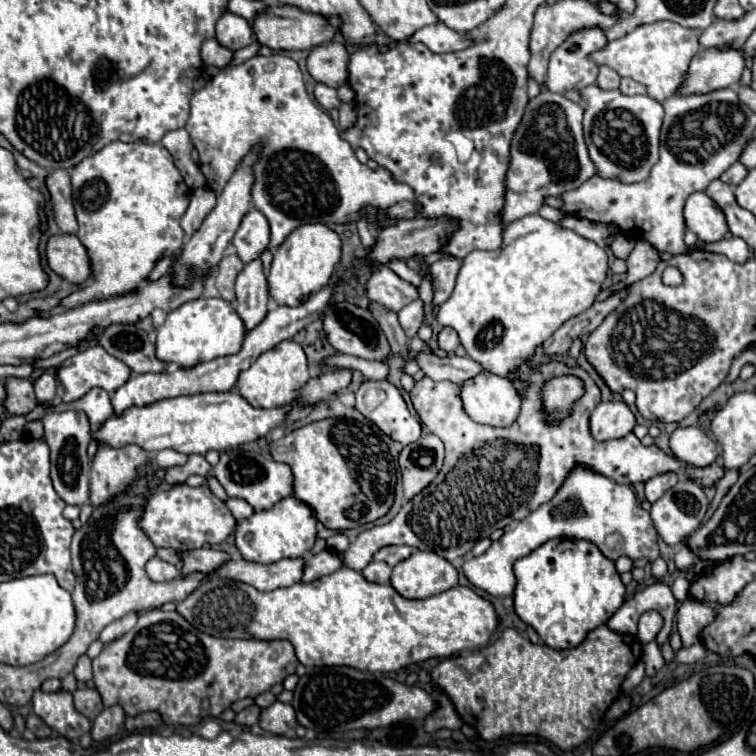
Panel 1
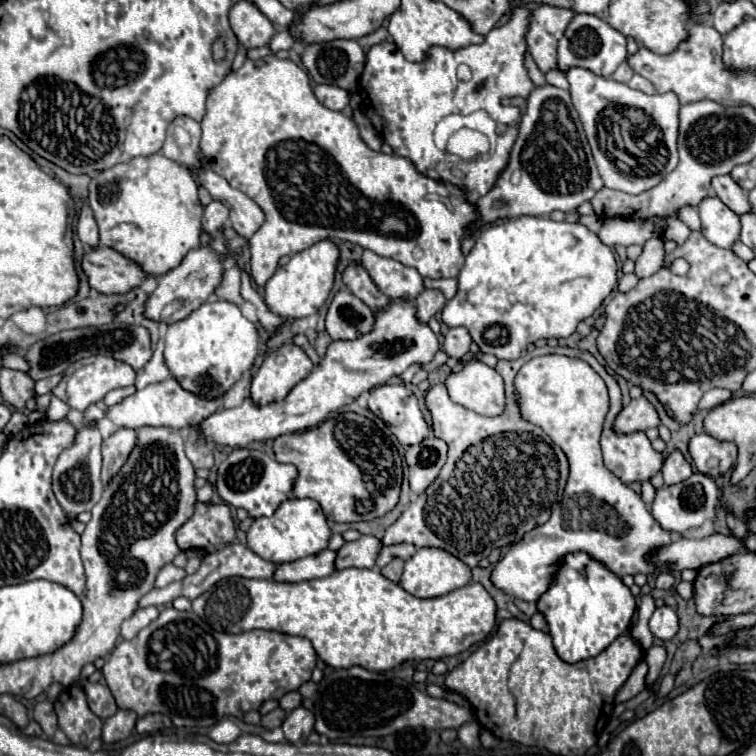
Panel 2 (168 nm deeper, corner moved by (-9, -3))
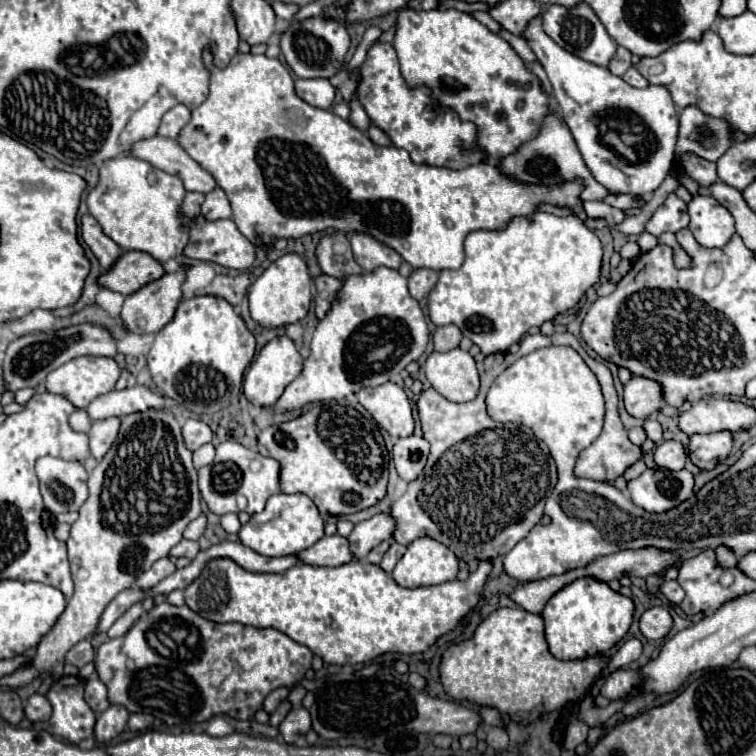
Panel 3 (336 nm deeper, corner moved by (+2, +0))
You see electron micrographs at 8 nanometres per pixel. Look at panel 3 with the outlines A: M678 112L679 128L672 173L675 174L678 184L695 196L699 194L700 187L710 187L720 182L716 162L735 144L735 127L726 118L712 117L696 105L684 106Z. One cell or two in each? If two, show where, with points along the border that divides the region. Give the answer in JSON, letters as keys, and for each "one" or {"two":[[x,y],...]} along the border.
{"A":{"two":[[715,163],[694,155],[686,155],[681,160],[684,169],[701,186]]}}

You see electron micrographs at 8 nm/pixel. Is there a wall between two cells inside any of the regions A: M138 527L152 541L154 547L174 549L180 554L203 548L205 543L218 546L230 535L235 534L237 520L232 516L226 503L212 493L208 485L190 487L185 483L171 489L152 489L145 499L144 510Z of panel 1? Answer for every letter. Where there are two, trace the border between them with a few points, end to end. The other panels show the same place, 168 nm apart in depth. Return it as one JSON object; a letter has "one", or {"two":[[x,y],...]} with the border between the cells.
{"A":"one"}

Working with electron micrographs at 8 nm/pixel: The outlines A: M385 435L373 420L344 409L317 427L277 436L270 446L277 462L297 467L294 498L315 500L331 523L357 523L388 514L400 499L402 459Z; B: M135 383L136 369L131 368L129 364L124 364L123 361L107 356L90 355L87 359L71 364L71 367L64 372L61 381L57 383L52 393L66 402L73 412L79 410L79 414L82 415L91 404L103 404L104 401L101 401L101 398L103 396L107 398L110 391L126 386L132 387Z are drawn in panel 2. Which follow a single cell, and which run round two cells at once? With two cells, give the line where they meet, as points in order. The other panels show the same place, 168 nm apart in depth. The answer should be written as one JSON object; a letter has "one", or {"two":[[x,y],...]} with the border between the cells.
{"A":"one","B":"one"}

